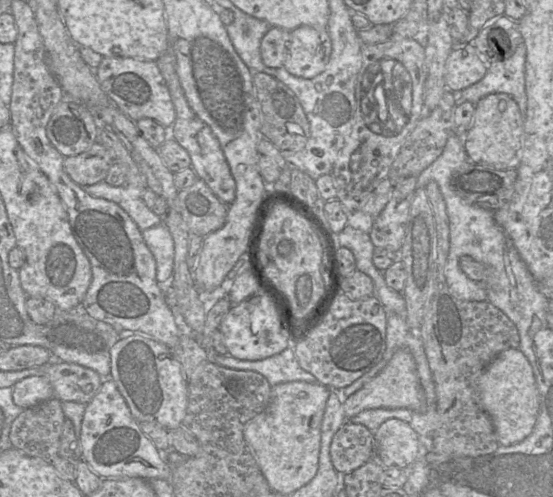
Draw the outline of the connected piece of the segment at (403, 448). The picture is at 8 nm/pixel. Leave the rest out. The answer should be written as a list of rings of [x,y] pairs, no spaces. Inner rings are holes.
[[[388,419],[375,431],[375,454],[384,467],[406,468],[427,452],[421,437],[403,420]]]

